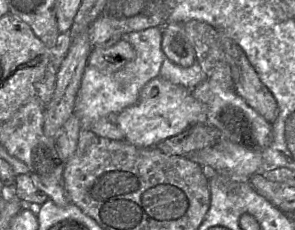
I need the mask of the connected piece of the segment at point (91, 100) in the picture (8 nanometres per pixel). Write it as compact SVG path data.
M151 27L133 31L124 36L134 48L136 56L114 73L104 73L95 67L87 66L76 95L74 114L81 122L81 129L104 117L113 117L127 107L135 104L142 88L160 74L166 59L161 48L162 28Z

